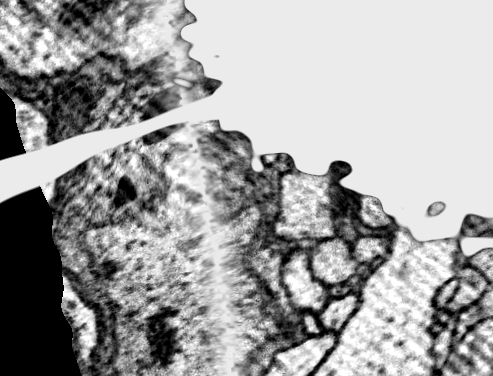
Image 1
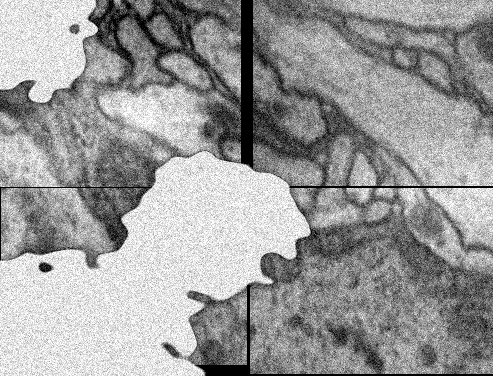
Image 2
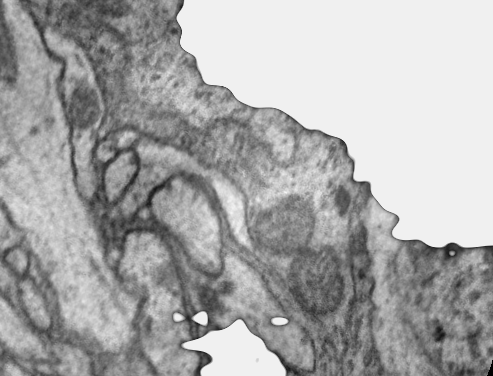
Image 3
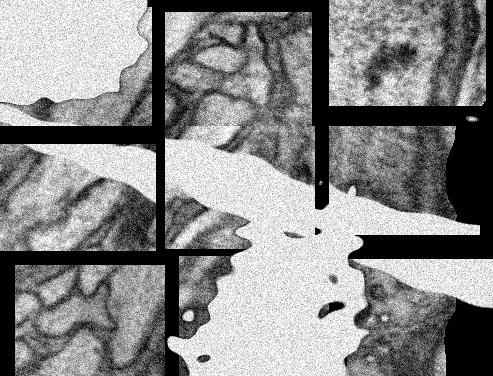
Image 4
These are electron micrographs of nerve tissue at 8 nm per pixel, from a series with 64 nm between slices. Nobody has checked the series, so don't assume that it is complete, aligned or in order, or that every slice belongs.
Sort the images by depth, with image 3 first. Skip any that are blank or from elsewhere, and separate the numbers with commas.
3, 2, 4, 1

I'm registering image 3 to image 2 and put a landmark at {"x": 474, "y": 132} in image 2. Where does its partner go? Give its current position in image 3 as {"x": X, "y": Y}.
{"x": 0, "y": 165}

